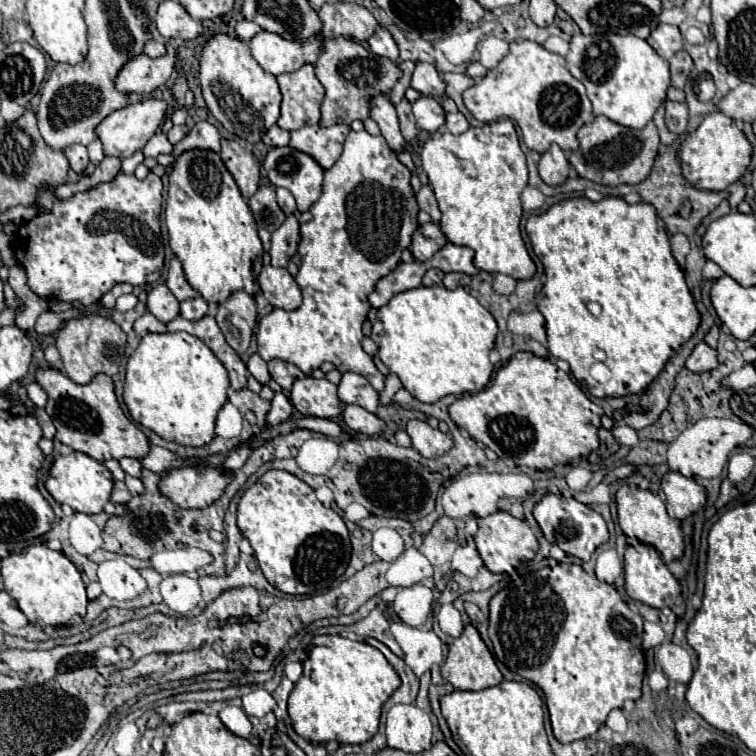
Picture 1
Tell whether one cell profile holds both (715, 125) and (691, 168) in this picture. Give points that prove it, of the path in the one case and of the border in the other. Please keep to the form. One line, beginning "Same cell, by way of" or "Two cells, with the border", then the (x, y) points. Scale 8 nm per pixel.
Same cell, by way of (712, 152)

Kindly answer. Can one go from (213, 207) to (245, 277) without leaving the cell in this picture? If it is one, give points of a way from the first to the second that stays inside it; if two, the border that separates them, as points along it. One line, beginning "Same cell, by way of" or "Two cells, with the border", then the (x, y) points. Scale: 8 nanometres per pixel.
Same cell, by way of (213, 218), (247, 248)

